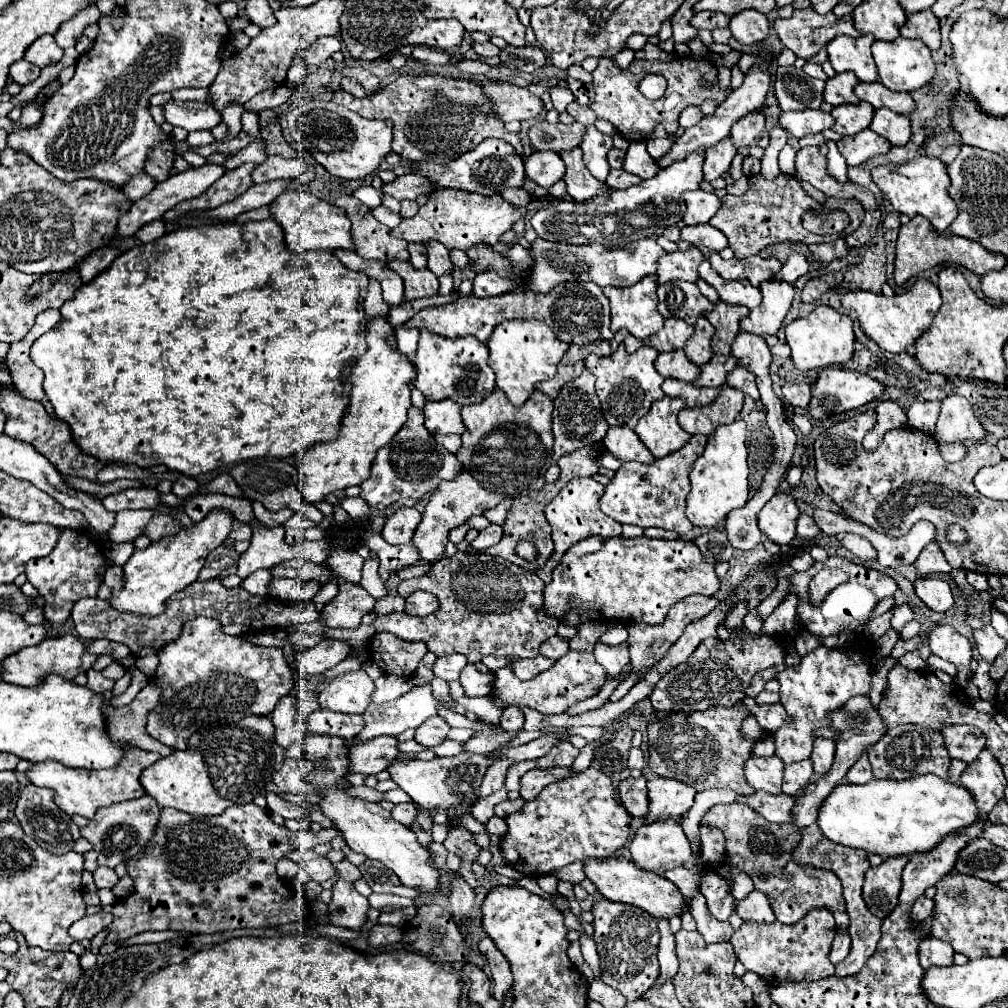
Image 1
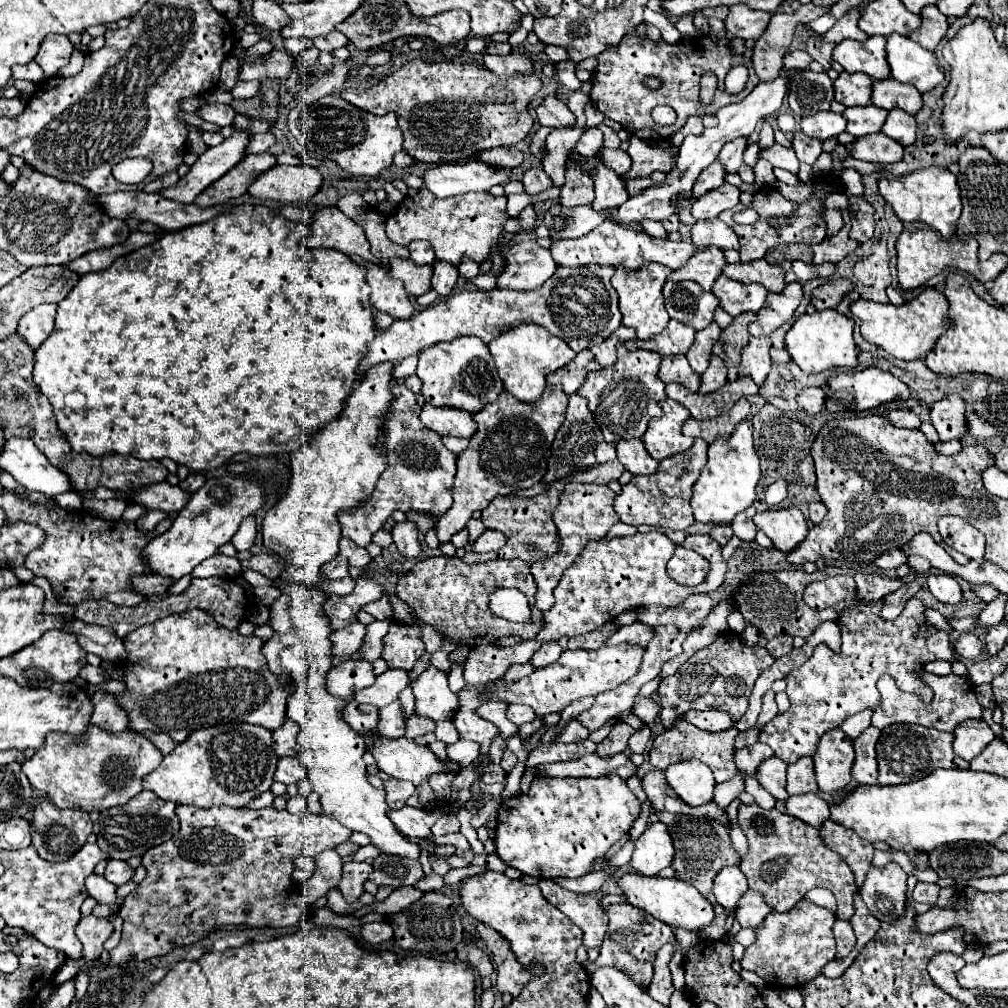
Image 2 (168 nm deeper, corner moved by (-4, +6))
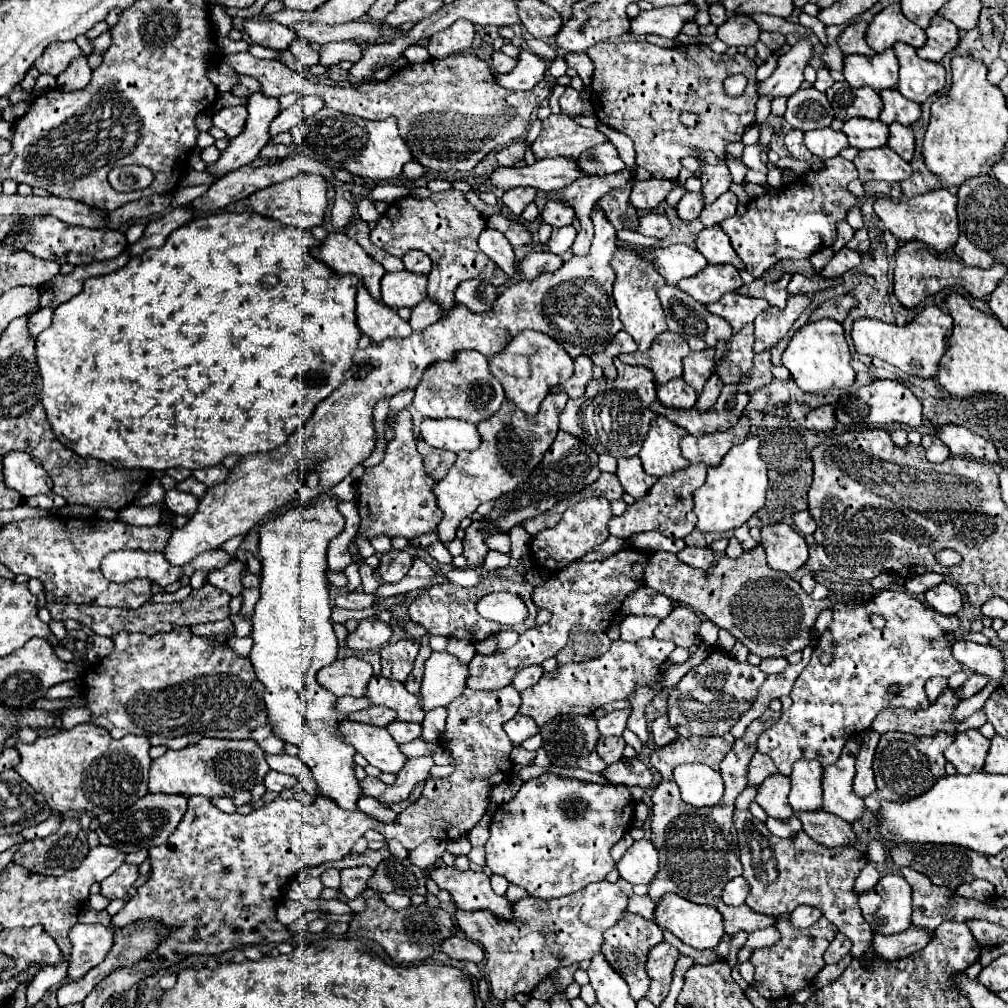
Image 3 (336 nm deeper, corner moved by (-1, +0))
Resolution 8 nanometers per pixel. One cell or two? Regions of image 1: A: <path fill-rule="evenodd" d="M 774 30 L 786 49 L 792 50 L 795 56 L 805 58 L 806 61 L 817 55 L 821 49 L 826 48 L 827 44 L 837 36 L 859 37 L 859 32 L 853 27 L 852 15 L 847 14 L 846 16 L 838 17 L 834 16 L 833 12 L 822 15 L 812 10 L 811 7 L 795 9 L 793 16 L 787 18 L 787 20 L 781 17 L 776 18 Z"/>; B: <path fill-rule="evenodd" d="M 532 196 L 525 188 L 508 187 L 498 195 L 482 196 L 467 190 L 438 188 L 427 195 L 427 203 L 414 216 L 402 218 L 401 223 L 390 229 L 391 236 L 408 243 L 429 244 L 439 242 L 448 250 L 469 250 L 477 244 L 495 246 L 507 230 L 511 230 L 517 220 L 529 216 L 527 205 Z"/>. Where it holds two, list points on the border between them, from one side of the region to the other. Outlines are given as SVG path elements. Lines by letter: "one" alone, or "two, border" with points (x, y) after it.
A: one
B: two, border (498, 195), (515, 206), (524, 208)

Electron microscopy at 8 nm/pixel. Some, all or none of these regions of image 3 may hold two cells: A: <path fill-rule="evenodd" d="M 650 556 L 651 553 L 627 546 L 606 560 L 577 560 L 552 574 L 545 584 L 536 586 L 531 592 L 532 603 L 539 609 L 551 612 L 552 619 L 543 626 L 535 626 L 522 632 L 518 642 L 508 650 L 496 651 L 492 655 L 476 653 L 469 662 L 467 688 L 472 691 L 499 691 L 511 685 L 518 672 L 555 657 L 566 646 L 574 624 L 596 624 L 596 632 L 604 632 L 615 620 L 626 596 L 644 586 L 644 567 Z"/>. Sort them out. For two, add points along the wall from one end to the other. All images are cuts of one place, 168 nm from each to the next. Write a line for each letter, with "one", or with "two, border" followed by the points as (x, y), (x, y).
A: one

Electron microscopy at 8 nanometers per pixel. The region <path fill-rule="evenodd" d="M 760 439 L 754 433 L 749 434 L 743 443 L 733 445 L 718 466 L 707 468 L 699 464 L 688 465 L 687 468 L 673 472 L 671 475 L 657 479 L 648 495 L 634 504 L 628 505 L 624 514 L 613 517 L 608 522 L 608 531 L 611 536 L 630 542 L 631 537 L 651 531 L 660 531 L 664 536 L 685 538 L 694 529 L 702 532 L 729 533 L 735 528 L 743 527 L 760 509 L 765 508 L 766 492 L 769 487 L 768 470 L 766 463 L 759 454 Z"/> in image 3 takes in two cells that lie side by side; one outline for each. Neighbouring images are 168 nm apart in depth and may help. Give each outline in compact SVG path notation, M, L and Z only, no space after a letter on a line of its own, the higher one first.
M749 434L743 443L733 445L718 466L707 468L706 481L694 494L697 530L728 534L743 527L753 514L765 508L769 477L759 454L760 443L756 434Z
M699 464L688 465L683 470L660 477L644 499L628 505L624 514L613 517L608 522L608 531L611 536L627 542L630 542L634 535L651 531L660 531L668 537L685 538L696 529L697 516L694 512L694 494L704 484L706 477L707 467Z

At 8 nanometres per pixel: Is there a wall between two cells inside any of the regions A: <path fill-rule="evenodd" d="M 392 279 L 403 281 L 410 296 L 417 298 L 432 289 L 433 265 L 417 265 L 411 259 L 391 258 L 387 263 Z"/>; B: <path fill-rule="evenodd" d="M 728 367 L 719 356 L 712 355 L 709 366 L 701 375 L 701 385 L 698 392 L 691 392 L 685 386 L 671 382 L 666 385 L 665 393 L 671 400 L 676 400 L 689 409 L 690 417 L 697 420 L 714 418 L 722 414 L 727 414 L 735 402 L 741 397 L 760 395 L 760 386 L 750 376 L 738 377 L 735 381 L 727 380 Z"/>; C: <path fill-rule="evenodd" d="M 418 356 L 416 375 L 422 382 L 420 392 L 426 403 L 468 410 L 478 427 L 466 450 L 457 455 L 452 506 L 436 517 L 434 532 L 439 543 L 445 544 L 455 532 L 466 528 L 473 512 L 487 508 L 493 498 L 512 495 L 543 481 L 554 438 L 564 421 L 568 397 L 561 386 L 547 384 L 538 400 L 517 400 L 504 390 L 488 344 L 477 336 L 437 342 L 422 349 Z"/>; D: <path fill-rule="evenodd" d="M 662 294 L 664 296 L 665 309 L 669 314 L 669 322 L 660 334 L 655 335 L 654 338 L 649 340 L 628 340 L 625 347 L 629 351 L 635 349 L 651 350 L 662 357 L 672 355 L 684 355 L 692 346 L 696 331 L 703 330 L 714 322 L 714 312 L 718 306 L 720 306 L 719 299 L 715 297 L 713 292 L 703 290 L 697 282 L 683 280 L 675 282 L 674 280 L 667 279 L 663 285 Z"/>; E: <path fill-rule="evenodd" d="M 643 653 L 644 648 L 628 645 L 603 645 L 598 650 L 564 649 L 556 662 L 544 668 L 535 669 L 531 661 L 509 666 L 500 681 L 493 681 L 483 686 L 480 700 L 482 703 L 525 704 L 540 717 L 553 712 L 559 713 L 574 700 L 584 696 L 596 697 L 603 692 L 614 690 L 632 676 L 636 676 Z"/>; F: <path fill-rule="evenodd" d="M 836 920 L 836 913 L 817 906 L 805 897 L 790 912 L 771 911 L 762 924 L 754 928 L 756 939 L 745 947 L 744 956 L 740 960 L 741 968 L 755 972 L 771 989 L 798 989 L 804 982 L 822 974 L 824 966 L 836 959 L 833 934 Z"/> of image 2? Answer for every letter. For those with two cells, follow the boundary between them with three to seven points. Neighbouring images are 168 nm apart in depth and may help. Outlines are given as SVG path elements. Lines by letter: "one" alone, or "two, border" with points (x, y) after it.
A: one
B: two, border (728, 381), (708, 393), (698, 392)
C: two, border (503, 390), (494, 401), (486, 404), (473, 414)
D: two, border (670, 319), (678, 319), (695, 331)
E: two, border (535, 671), (515, 680), (501, 680)
F: one

